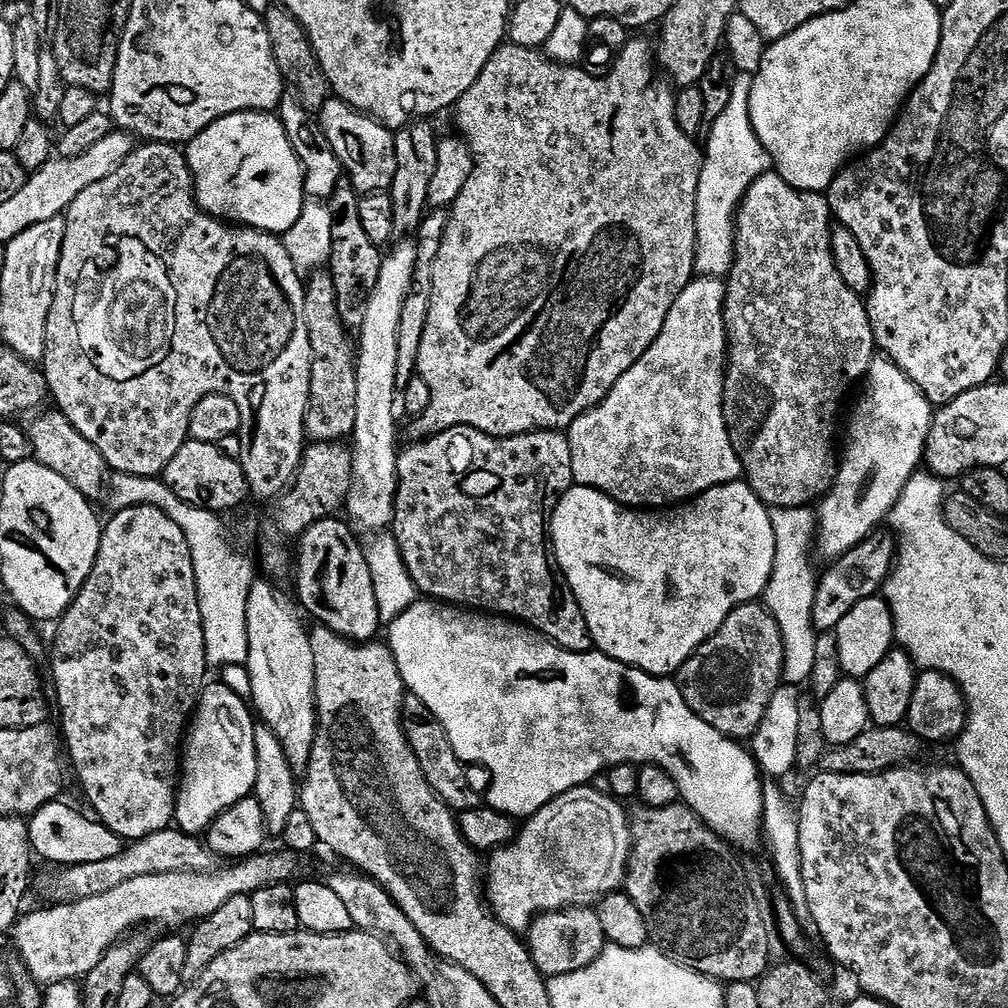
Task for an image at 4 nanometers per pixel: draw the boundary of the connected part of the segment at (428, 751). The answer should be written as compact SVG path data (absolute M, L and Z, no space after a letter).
M408 694L404 697L401 712L404 718L404 733L407 734L418 758L418 766L422 766L422 774L426 774L426 782L430 782L434 794L438 794L438 798L457 814L481 807L482 796L472 789L472 780L468 777L469 769L464 761L458 758L458 754L454 754L454 746L450 746L448 732L442 726L442 722L434 718L430 706L426 706L422 698Z

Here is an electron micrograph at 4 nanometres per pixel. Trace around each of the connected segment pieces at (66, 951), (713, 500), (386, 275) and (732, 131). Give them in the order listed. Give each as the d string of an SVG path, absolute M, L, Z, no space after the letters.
M257 854L255 856L250 856L247 858L240 858L235 861L236 864L233 868L224 868L221 872L216 872L217 870L209 870L206 872L167 872L166 874L146 874L142 878L130 878L130 882L122 882L122 886L114 886L114 890L110 890L107 894L98 894L94 898L86 898L85 900L77 900L75 902L64 902L68 904L56 904L53 908L40 908L37 912L32 912L29 914L21 915L20 919L16 922L16 927L14 929L14 937L16 936L16 952L18 955L19 963L23 964L25 968L28 969L28 973L32 976L32 979L36 981L37 984L41 986L47 986L49 984L57 984L62 980L74 980L79 981L86 974L90 974L90 970L94 970L94 966L98 966L98 958L102 958L102 954L108 949L112 944L116 943L118 940L123 940L125 937L129 935L133 930L139 929L141 926L148 926L144 924L182 924L188 920L192 920L191 922L199 922L201 920L205 920L210 914L214 914L214 910L218 910L218 906L222 906L226 902L230 902L230 898L234 898L235 896L251 896L252 893L257 892L258 890L262 890L266 886L270 886L271 884L282 884L285 883L289 879L288 877L288 868L284 865L284 860L280 856L264 856L265 854Z
M743 479L722 486L714 486L690 501L681 503L679 506L669 506L663 510L626 508L597 488L573 486L560 499L554 510L550 535L552 547L556 549L556 560L564 572L564 577L568 579L570 590L586 618L586 626L592 635L595 651L603 652L605 656L614 658L631 668L648 672L652 676L675 677L680 667L715 634L735 608L759 601L763 597L774 570L772 513L768 505L760 501L758 494L754 494L754 490Z
M401 239L392 250L392 253L384 256L378 270L378 282L374 285L374 294L370 294L366 318L362 320L362 326L358 330L358 406L351 434L351 439L356 440L356 444L354 443L352 451L352 489L346 501L346 512L368 528L380 528L376 530L384 530L391 525L392 513L396 507L398 321L402 319L402 302L406 302L412 289L416 265L416 246L411 239Z
M742 72L733 79L732 89L730 90L730 103L726 105L726 110L722 110L722 114L715 122L710 125L708 136L708 148L706 144L706 155L703 157L700 165L700 181L698 182L698 194L696 195L696 272L701 276L715 276L717 278L727 277L729 270L732 268L732 263L736 257L736 210L744 200L746 190L750 190L750 186L758 177L763 176L765 172L769 171L770 161L768 152L762 146L762 142L758 138L758 134L752 125L750 118L750 90L752 89L753 73Z

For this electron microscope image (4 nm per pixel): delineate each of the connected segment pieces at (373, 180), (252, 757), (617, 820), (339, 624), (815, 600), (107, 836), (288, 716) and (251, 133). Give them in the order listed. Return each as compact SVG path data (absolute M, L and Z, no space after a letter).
M330 98L326 106L318 114L322 130L326 130L326 139L330 146L334 146L334 154L338 154L338 162L341 169L346 173L347 183L351 184L357 192L386 192L394 182L394 170L396 169L396 138L393 129L381 124L379 120L372 119L365 112L359 112L357 108L339 98Z
M221 682L209 683L200 693L200 702L186 729L182 741L182 771L178 777L176 794L176 815L174 824L181 832L199 837L207 833L208 827L219 818L230 806L242 798L253 795L256 787L256 751L254 750L254 730L257 721L249 701L243 700L234 690L228 689Z
M585 786L571 788L527 817L519 825L515 838L503 848L495 849L486 860L486 899L498 922L511 932L524 934L541 912L595 906L603 896L621 891L628 879L628 860L632 857L632 826L624 808L615 796Z
M340 518L314 522L298 537L298 544L300 556L298 552L294 560L294 581L299 607L339 636L357 642L375 641L376 631L382 628L382 621L378 614L378 597L374 595L374 578L370 578L370 562L365 545L356 541L355 534Z
M891 531L879 532L869 536L846 554L835 557L829 563L832 565L821 576L819 573L810 596L812 624L817 633L835 632L838 622L842 622L842 618L846 618L846 614L850 614L850 610L854 610L858 602L877 595L883 589L889 574L892 573L898 544Z
M53 802L42 806L30 817L32 850L39 859L41 856L52 864L71 866L86 862L102 862L102 858L114 858L114 854L120 852L120 837L113 834L105 824L100 823L99 819L91 815L83 816L64 803Z
M258 578L252 583L250 599L246 601L246 632L250 634L246 667L253 683L250 704L255 715L282 742L290 766L304 770L314 750L317 729L314 650L310 646L309 629L304 629L293 597L275 587L279 588L271 579Z
M235 112L215 120L206 130L202 130L202 134L188 141L186 155L201 212L236 226L273 234L283 234L294 226L294 222L298 222L298 214L302 214L306 199L304 167L300 165L300 159L294 154L294 146L290 146L290 138L286 138L286 130L275 115L267 112Z

